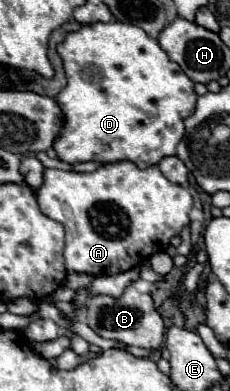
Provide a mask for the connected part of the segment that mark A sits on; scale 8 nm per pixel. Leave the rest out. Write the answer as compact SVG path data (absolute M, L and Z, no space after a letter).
M133 162L103 164L91 174L49 168L45 170L43 186L37 190L37 202L39 202L39 210L45 216L61 222L65 228L67 272L85 272L91 276L125 272L139 266L153 254L165 252L169 240L189 224L189 210L193 206L193 198L189 190L169 182L157 166L149 166L141 170Z

